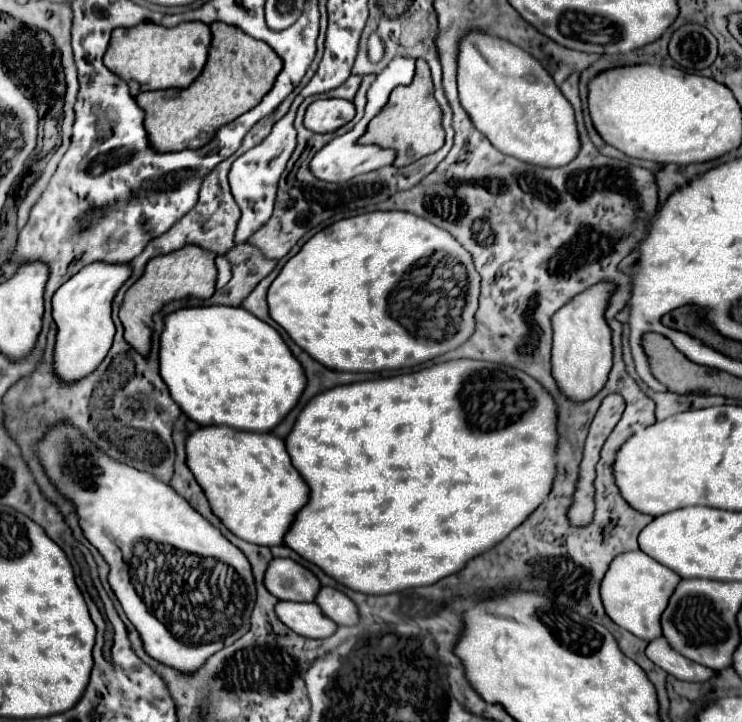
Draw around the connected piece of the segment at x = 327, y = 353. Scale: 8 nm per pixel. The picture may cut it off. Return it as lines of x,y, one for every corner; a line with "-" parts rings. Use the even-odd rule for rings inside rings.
367,212
353,218
343,218
333,222
331,226
323,228
315,236
311,236
303,248
285,262
279,276
271,282
267,292
269,302
269,316
289,334
289,338
301,346
313,360
321,362
323,366
339,372
381,372
381,370
399,370
399,368
411,368
417,364
423,364
435,356
441,356
457,346
461,346
471,334
473,334
473,316
477,310
477,298
479,298
479,282
481,276
477,274
471,254
461,248
457,240
443,228
437,228
425,218
413,216
409,212

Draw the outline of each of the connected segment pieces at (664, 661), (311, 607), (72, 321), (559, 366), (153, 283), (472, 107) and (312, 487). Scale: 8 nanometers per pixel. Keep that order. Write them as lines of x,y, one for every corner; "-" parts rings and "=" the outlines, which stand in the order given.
661,636
653,642
649,642
647,646
647,656
649,660
653,660
653,664
657,664
659,668
663,668
667,674
675,676
677,680
687,680
687,682
705,682
709,678
715,676
715,672
711,668
705,668
701,664
695,664
693,660
681,656
679,652
675,652
667,640
=
277,602
277,618
305,638
327,638
337,630
337,624
319,612
319,606
309,602
=
89,264
53,294
53,320
57,324
53,374
63,384
75,384
77,380
83,380
107,356
115,336
115,326
111,320
111,302
115,292
129,276
129,264
=
595,284
575,296
553,316
551,374
561,392
573,402
591,400
603,386
611,370
611,330
603,318
613,284
=
187,244
187,248
181,248
177,252
157,256
145,264
143,276
125,292
123,304
119,306
119,320
125,328
125,340
141,354
149,352
151,342
151,328
145,320
151,320
151,316
161,310
171,300
179,298
209,298
215,292
217,282
217,268
215,268
215,252
205,252
199,246
=
483,30
467,32
459,42
457,54
457,86
459,86
459,102
469,114
473,126
483,132
489,142
517,160
525,160
535,166
555,168
569,164
579,152
579,136
573,106
561,94
549,72
523,48
511,44
505,38
491,36
=
451,360
423,368
419,372
397,374
391,378
355,382
345,386
335,386
313,396
305,408
299,412
295,426
285,436
285,446
291,456
293,466
309,486
309,500
297,512
291,522
283,544
297,552
307,562
319,566
327,576
335,578
339,584
363,592
363,594
391,594
417,586
429,586
445,576
459,572
471,558
483,554
501,542
513,528
517,528
529,512
533,512
549,494
555,476
555,446
557,446
557,406
545,388
523,374
521,370
481,362
481,360

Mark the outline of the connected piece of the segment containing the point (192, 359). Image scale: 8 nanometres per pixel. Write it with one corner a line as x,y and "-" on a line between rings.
195,306
181,308
163,318
163,332
159,340
159,372
165,380
173,402
181,412
199,426
225,424
237,430
271,432
297,404
305,374
283,338
275,328
261,322
243,308
229,306

